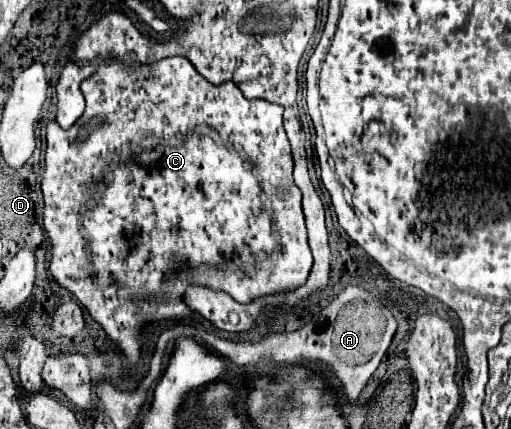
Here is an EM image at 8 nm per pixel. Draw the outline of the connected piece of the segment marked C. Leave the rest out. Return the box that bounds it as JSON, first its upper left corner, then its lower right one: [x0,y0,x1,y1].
[42,57,312,363]

